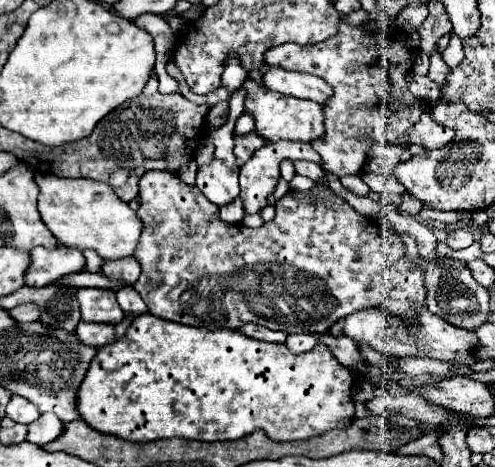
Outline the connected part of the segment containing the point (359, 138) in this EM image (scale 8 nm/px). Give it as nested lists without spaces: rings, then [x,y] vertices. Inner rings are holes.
[[[340,19],[334,37],[308,47],[294,43],[278,45],[266,53],[264,63],[322,77],[332,87],[332,97],[322,103],[324,135],[318,141],[312,141],[312,147],[322,159],[322,169],[336,177],[344,177],[360,175],[366,155],[372,151],[374,139],[378,137],[386,137],[390,143],[406,147],[406,133],[410,133],[414,121],[418,121],[422,113],[430,111],[430,105],[408,105],[400,99],[392,99],[392,91],[402,95],[408,91],[406,79],[408,73],[412,73],[416,55],[418,49],[404,43],[394,25],[374,31],[368,21],[348,25]],[[386,37],[390,37],[390,45],[382,47]]]

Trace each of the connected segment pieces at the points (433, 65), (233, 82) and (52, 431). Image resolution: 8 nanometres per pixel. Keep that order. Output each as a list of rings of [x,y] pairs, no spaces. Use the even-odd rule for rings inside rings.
[[[434,53],[434,55],[430,57],[430,73],[428,73],[428,77],[430,77],[432,81],[436,81],[438,85],[442,85],[442,81],[444,81],[446,75],[448,75],[448,71],[450,71],[450,67],[444,63],[442,55],[440,55],[440,53]]]
[[[228,57],[226,65],[224,65],[224,73],[222,73],[222,85],[226,85],[226,89],[230,87],[240,87],[240,83],[248,77],[246,69],[242,69],[238,65],[238,57]]]
[[[44,413],[28,425],[26,441],[36,443],[36,445],[44,445],[48,441],[54,441],[62,433],[62,429],[64,429],[64,425],[60,423],[58,417],[54,417],[54,413]]]

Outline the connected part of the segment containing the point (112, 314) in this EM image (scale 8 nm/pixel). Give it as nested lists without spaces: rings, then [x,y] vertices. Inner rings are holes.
[[[78,289],[78,303],[82,321],[120,323],[124,317],[114,289]]]

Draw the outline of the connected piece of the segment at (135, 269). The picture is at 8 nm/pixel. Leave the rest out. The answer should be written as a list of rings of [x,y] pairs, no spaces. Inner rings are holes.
[[[122,257],[118,261],[104,261],[102,273],[112,279],[124,279],[126,283],[136,283],[140,277],[140,265],[134,257]]]

